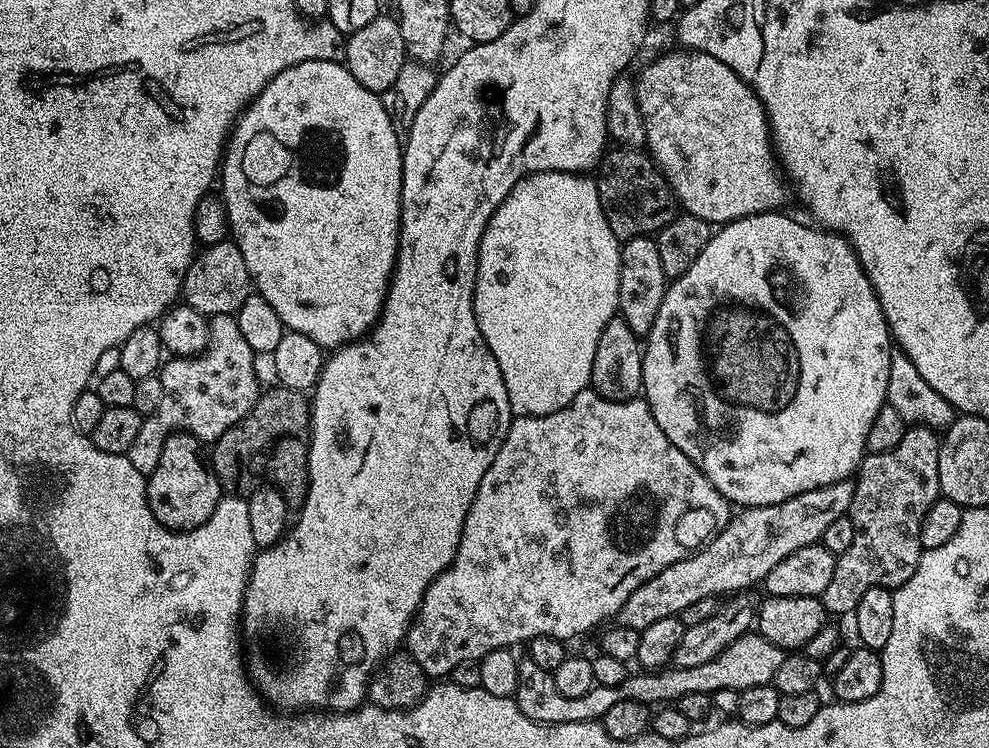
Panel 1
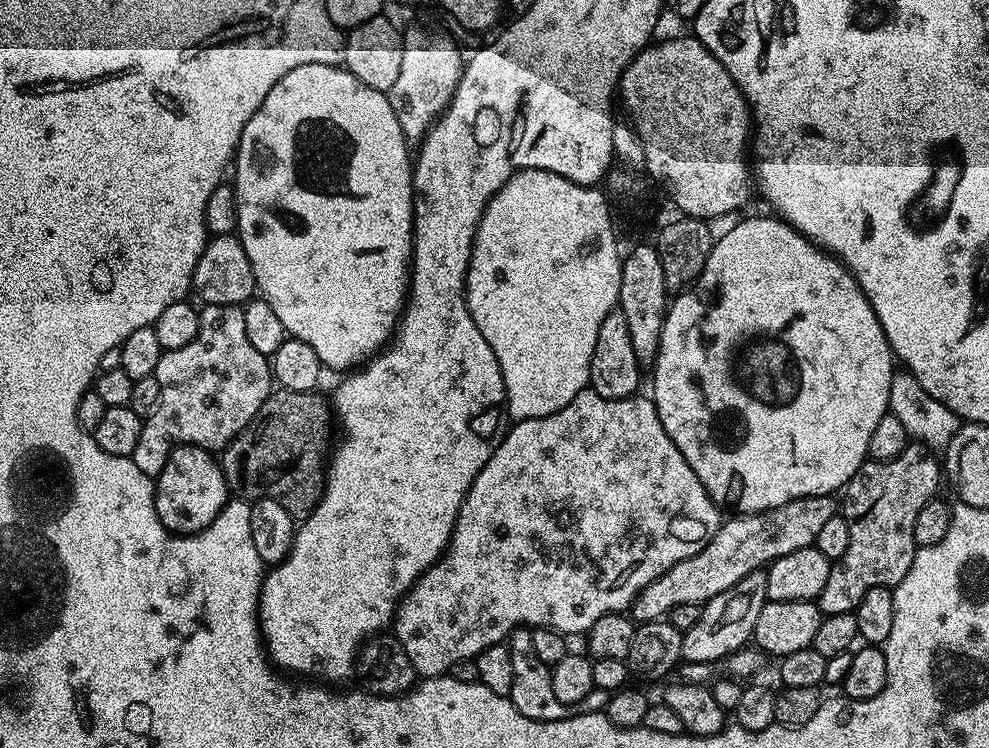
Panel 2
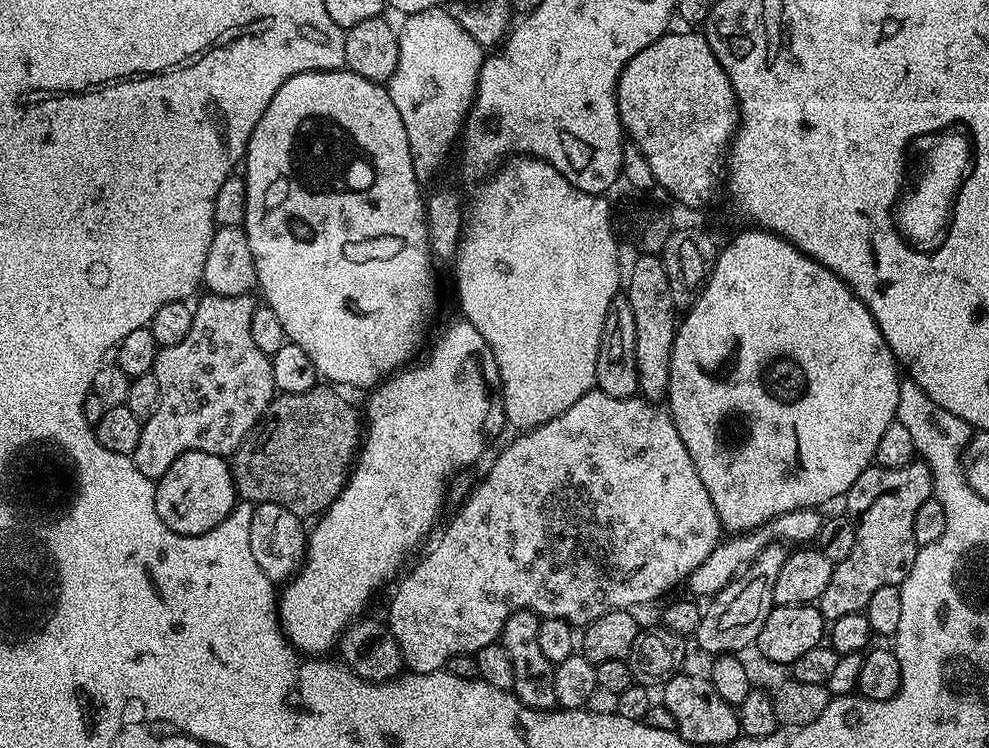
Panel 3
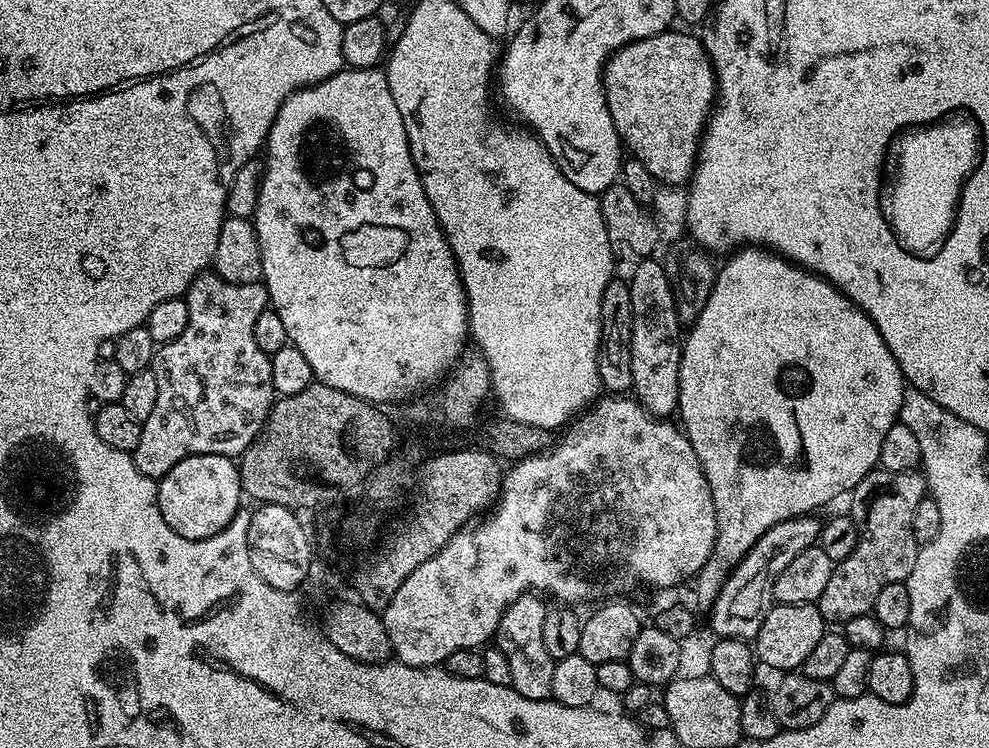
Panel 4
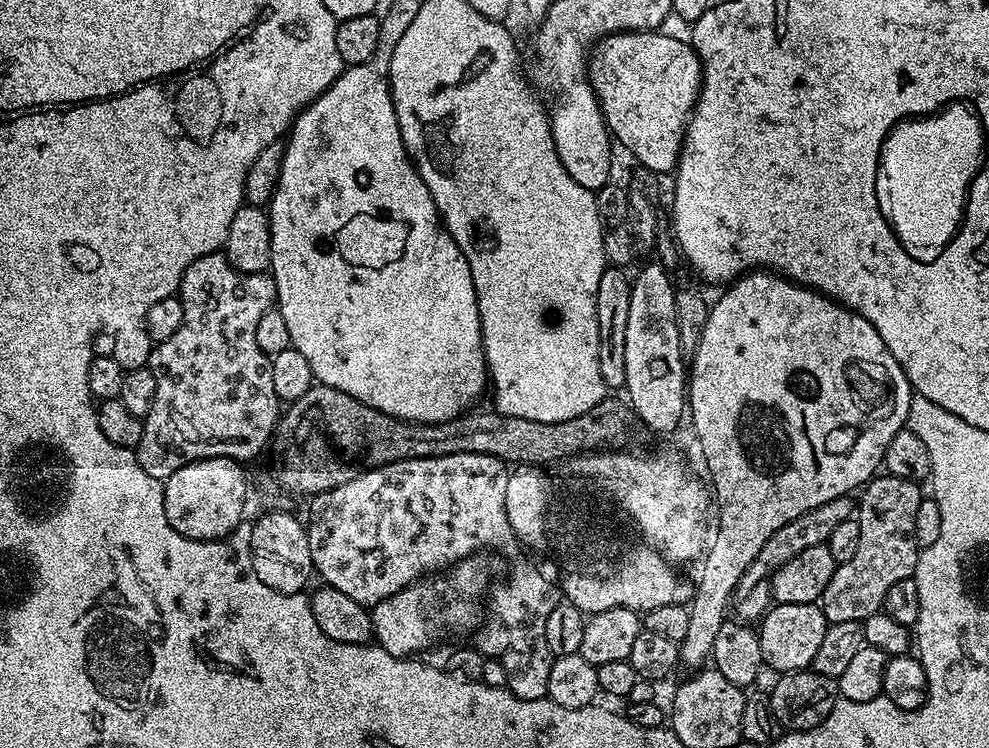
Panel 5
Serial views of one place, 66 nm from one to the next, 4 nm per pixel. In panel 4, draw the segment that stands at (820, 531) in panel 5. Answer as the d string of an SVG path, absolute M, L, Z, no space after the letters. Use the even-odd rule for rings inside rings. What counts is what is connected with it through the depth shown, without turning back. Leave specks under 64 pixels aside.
M816 514L795 516L778 526L770 526L749 552L740 559L739 564L728 574L724 588L715 604L711 605L713 637L721 640L755 641L758 630L764 621L764 615L772 607L772 587L778 582L778 574L802 554L802 550L813 547L820 538L821 517Z

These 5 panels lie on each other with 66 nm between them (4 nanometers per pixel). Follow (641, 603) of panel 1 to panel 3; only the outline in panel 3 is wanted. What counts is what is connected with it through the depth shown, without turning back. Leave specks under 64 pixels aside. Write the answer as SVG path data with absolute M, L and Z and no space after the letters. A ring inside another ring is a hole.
M814 508L794 510L781 516L775 516L770 522L766 522L760 528L752 529L751 532L732 534L727 538L721 539L716 549L706 558L706 562L702 562L702 566L698 566L688 576L686 588L693 592L689 592L693 597L701 598L700 596L704 596L703 598L711 598L717 592L722 591L731 580L736 579L767 544L783 542L788 546L804 546L809 542L815 541L820 535L820 525L822 523L820 514Z

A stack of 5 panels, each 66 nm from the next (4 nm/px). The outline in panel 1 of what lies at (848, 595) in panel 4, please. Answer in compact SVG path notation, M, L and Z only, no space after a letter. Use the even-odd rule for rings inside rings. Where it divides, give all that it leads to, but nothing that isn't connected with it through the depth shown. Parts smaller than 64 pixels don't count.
M921 424L905 427L902 442L894 446L894 450L885 452L868 452L854 473L854 498L850 515L854 522L854 543L850 550L836 557L834 578L830 578L830 586L819 599L824 604L825 613L844 616L855 613L858 598L871 588L897 589L916 573L920 561L920 523L930 510L930 506L940 496L938 482L938 454L941 437L937 429L927 428Z

